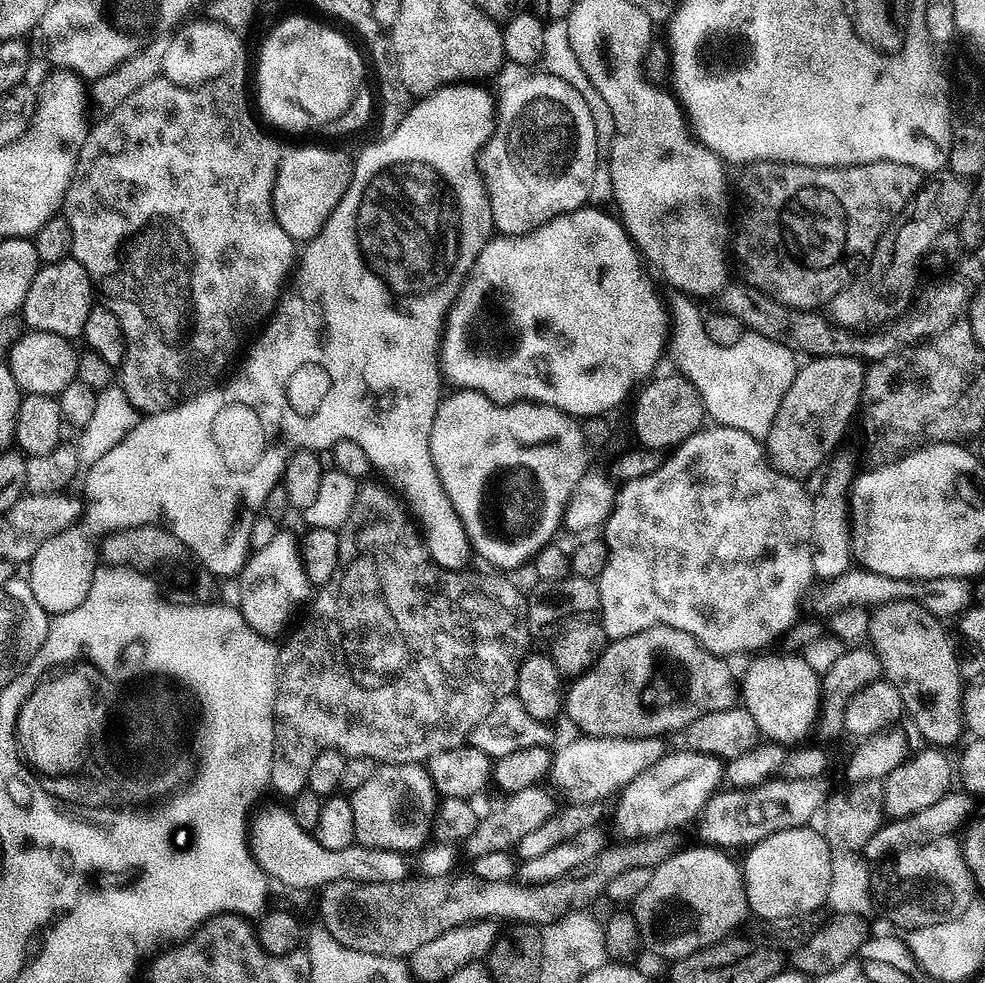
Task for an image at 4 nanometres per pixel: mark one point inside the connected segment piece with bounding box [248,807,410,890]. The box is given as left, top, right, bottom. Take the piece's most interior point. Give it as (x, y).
(286, 853)

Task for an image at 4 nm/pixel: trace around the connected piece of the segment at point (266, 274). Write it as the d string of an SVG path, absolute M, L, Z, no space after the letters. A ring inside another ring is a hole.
M225 74L201 84L175 84L163 78L146 82L142 90L134 90L126 102L107 113L89 127L87 136L76 152L76 169L64 195L62 215L72 235L71 259L78 261L92 279L95 291L104 295L103 307L109 308L118 320L124 335L124 361L118 366L118 386L137 410L156 410L179 397L184 383L199 364L216 356L227 344L240 340L248 331L259 329L276 311L286 281L298 260L298 244L278 226L272 209L272 190L280 165L282 147L256 125L257 117L244 92Z

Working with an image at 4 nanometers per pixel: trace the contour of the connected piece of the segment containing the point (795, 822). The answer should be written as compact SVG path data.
M769 778L763 784L746 790L725 790L717 791L715 796L704 803L704 809L700 811L698 825L700 824L700 836L705 845L721 850L733 850L741 848L747 850L752 845L758 843L762 838L766 838L775 832L790 830L791 828L803 828L809 823L812 815L821 811L826 800L823 779L811 780L789 780L787 778Z

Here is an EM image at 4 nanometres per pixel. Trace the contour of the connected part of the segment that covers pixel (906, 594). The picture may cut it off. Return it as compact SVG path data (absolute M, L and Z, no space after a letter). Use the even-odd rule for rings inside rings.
M850 568L831 581L815 585L806 600L814 600L820 606L836 606L852 600L852 607L877 608L895 600L918 601L929 613L937 618L955 617L965 611L964 584L961 577L936 578L928 580L892 580L889 576L876 575L861 568Z

